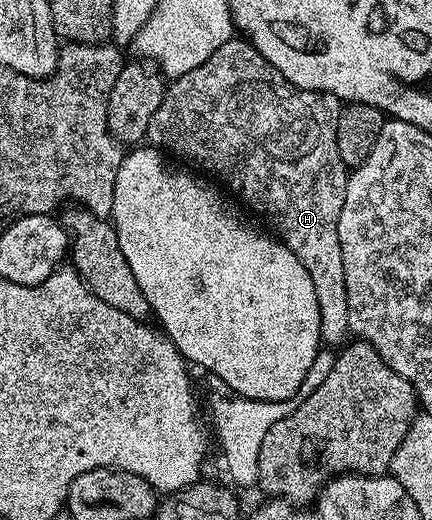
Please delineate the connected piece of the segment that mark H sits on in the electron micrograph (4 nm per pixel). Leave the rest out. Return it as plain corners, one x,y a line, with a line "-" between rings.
232,38
224,42
208,62
169,81
164,98
156,114
152,114
152,122
146,131
146,140
153,147
195,164
199,173
215,176
236,195
242,196
243,202
256,215
263,216
275,228
277,239
286,244
296,258
300,258
304,270
308,270
308,278
312,278
316,306
320,306
320,334
326,346
341,345
350,332
348,286
344,286
344,254
340,254
338,233
348,179
348,169
336,146
336,126
343,107
343,101
332,94
304,90
290,84
280,70
273,68
264,54
260,54
260,50
250,45
249,40

